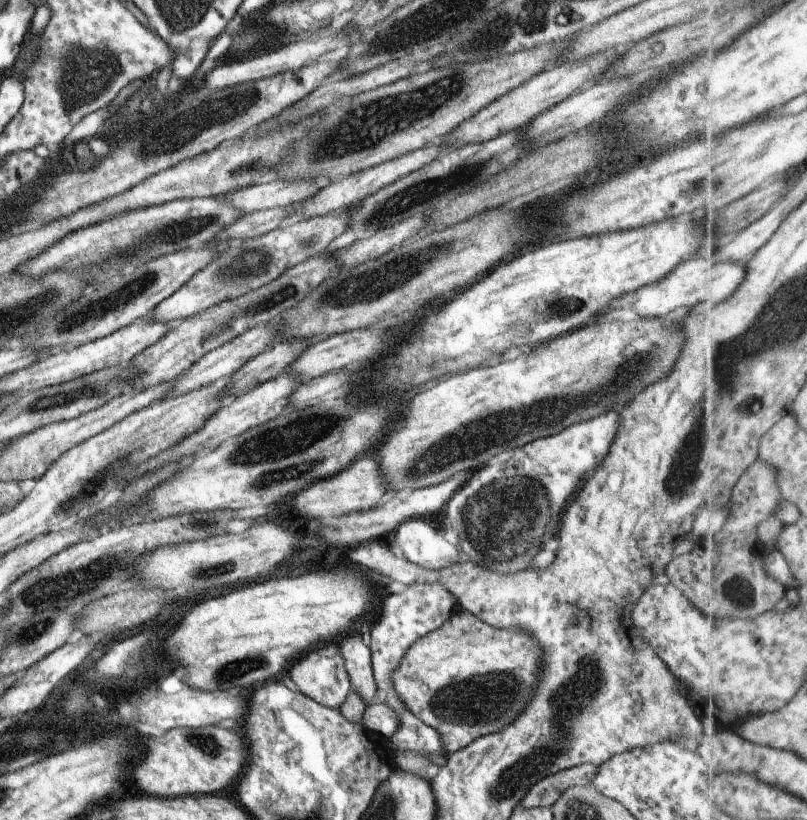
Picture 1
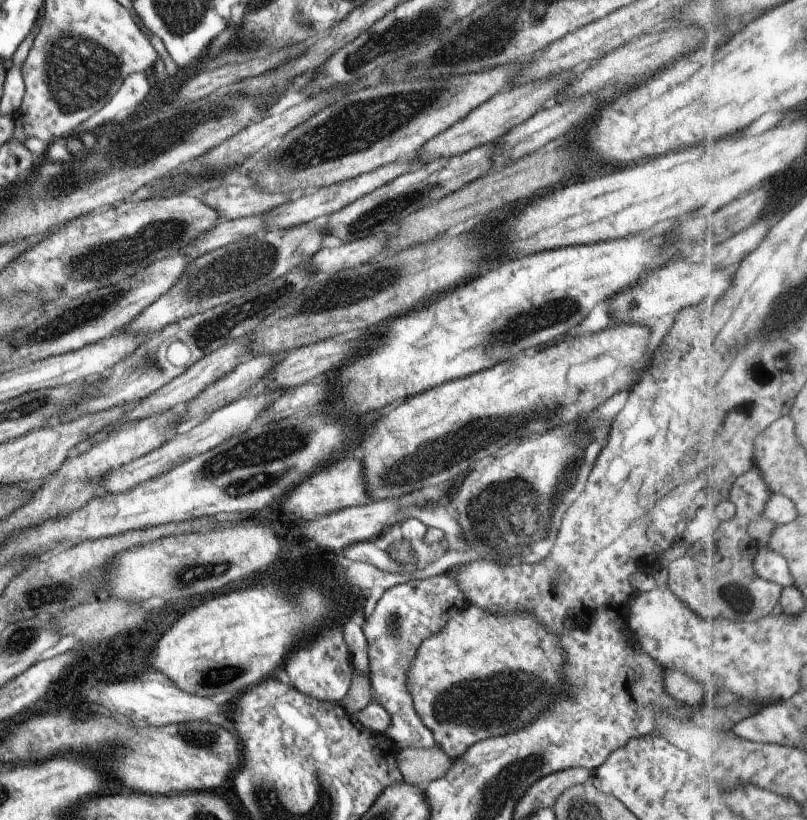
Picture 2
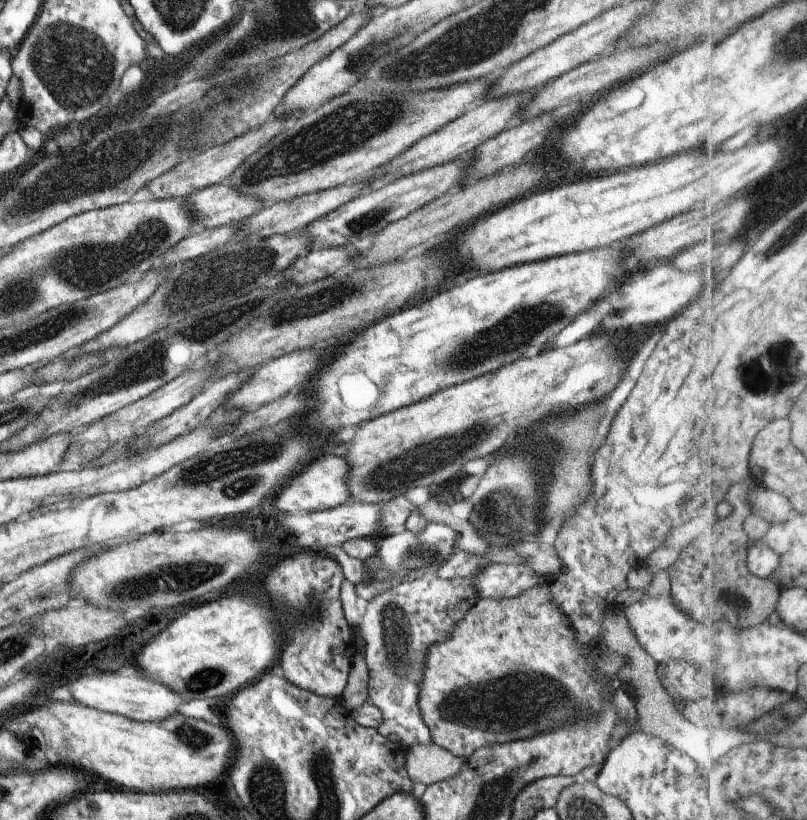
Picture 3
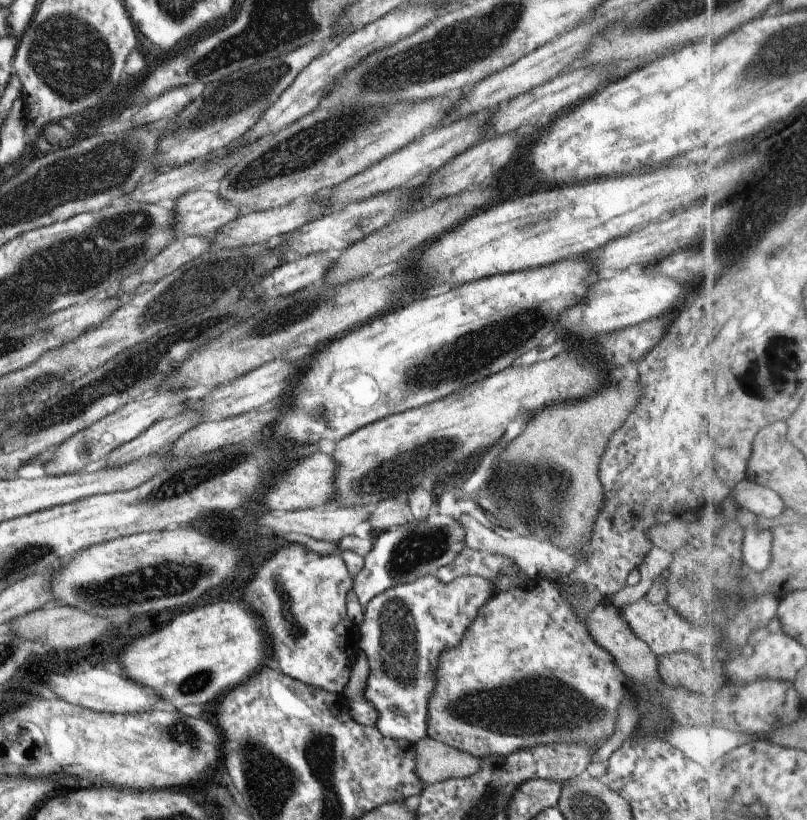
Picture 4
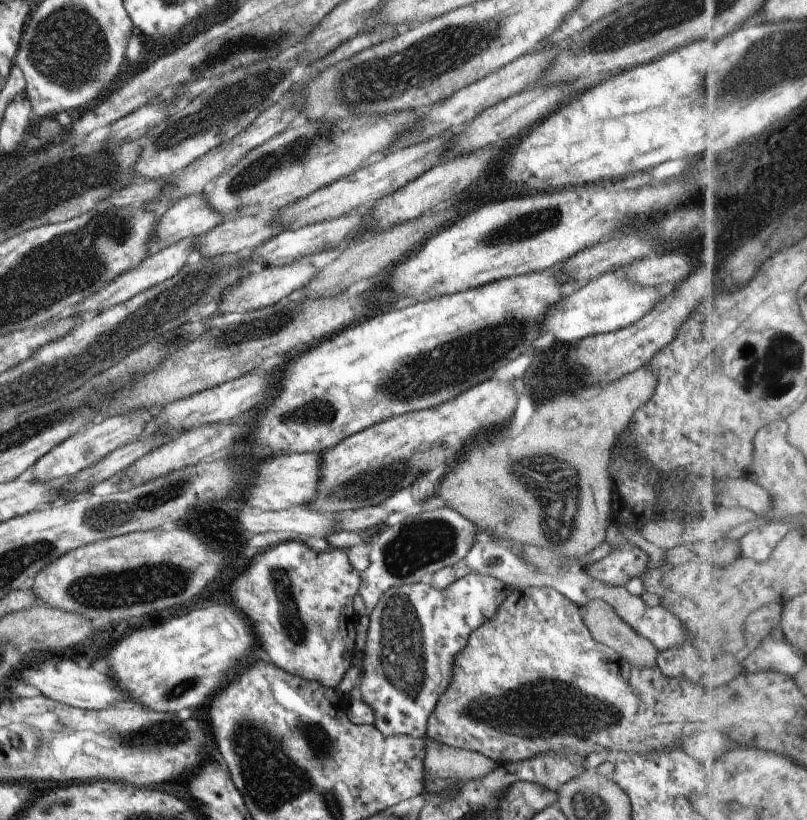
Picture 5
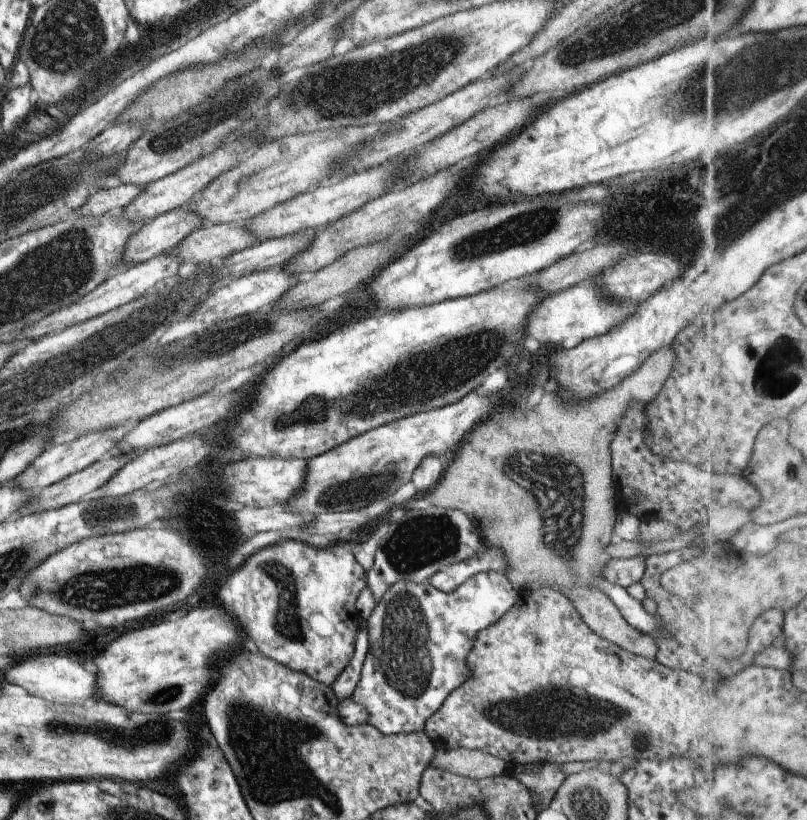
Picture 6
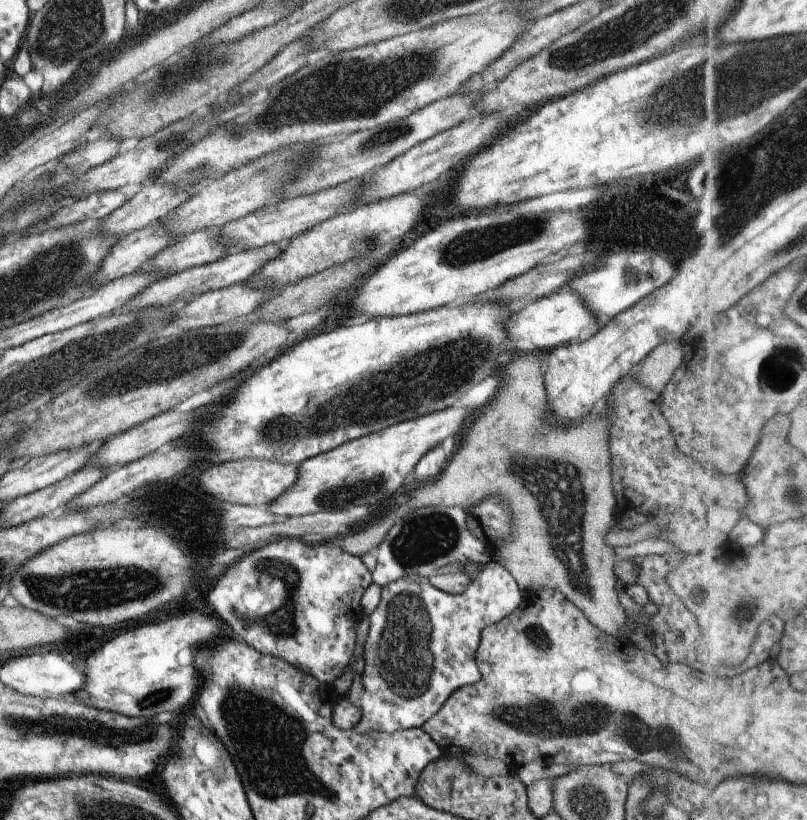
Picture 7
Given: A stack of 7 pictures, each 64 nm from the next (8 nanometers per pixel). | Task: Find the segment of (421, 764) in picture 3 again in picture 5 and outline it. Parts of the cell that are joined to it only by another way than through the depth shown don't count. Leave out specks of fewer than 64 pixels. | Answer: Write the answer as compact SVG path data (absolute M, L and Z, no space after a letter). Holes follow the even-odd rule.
M425 739L423 773L433 778L455 778L456 780L481 780L500 762L479 754L477 751L442 745L433 739Z

